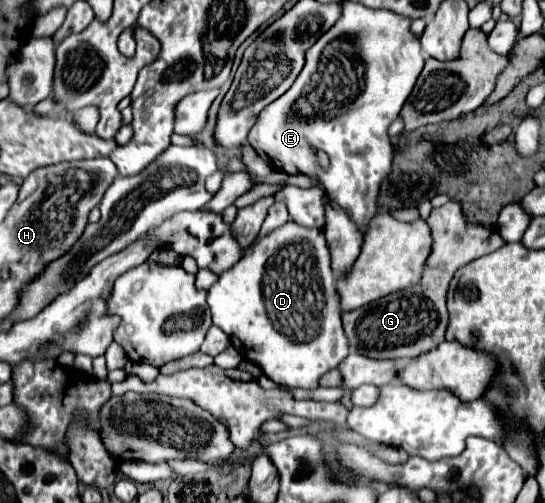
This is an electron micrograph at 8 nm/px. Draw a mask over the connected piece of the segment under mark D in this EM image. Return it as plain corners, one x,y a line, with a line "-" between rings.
287,222
275,228
259,244
255,244
231,270
219,276
207,294
207,304
213,316
213,324
229,336
237,352
261,366
263,374
277,384
317,390
319,378
325,372
337,368
339,362
343,362
343,358
349,354
347,336
341,322
339,292
335,288
329,248
321,230
305,228
295,222

